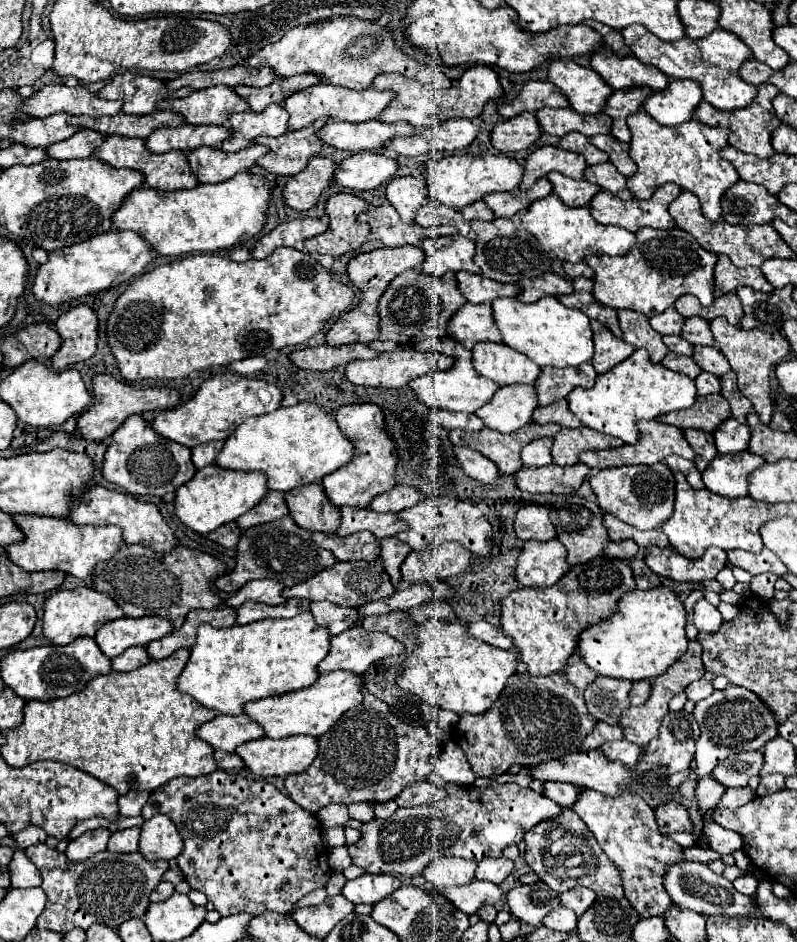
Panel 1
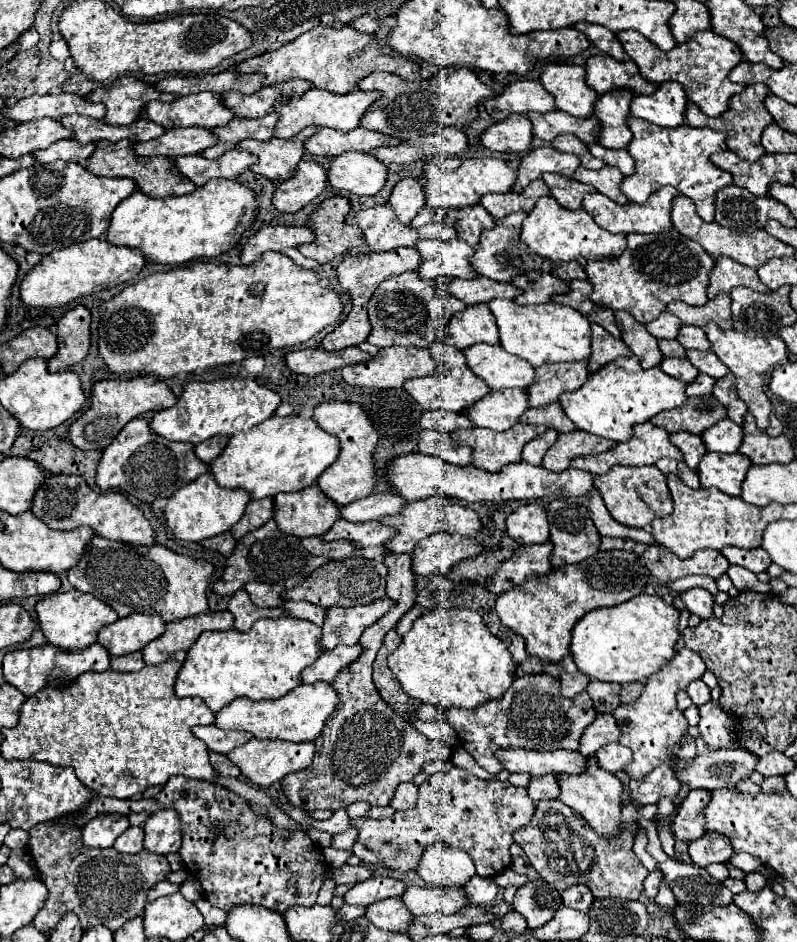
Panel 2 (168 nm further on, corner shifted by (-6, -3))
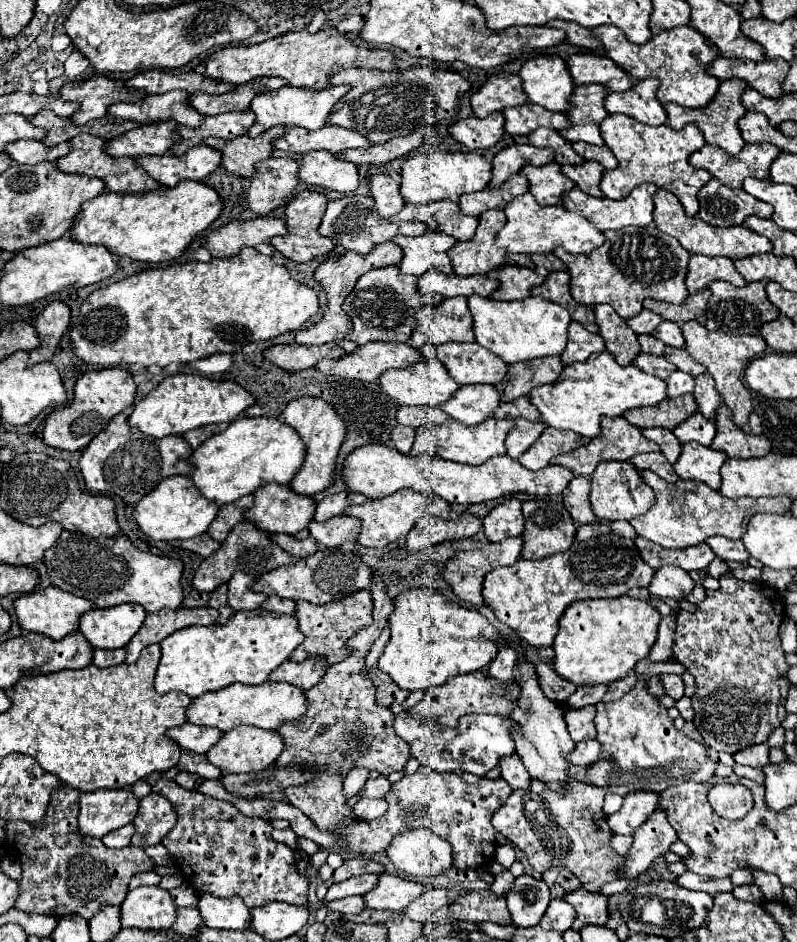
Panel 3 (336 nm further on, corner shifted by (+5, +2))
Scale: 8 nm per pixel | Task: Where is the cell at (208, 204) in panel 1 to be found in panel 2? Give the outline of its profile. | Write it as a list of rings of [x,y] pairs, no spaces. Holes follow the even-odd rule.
[[[212,180],[192,194],[158,200],[136,190],[116,206],[104,238],[116,246],[138,248],[150,262],[180,266],[198,258],[214,258],[230,250],[252,226],[256,210],[254,192],[236,180]]]

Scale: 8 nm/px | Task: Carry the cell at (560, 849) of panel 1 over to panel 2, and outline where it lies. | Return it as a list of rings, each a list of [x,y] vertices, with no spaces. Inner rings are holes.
[[[544,800],[544,802],[536,802],[532,822],[516,830],[512,838],[526,852],[530,866],[540,874],[540,878],[546,880],[558,892],[564,890],[564,886],[584,884],[592,890],[594,898],[638,900],[644,890],[642,886],[644,878],[648,876],[648,870],[642,866],[642,862],[636,858],[632,850],[634,834],[640,828],[638,814],[642,814],[642,818],[651,820],[657,810],[658,806],[655,804],[642,808],[634,808],[632,804],[626,804],[624,806],[624,824],[626,824],[624,834],[616,838],[604,838],[596,834],[584,822],[584,818],[580,818],[580,814],[564,806],[564,802]]]

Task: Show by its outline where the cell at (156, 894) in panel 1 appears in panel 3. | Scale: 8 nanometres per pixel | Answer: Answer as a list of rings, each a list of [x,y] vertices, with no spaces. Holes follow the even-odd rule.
[[[147,871],[147,873],[139,873],[139,875],[133,875],[131,883],[129,883],[129,889],[135,889],[135,887],[141,887],[141,885],[159,885],[161,877],[155,873],[155,871]]]

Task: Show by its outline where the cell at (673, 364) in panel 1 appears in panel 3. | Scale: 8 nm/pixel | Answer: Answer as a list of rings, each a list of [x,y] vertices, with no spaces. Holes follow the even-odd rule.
[[[641,353],[635,361],[633,361],[633,365],[637,365],[639,369],[643,369],[645,373],[651,373],[651,375],[655,375],[655,377],[659,377],[659,379],[667,379],[677,367],[671,363],[671,361],[667,361],[665,357],[657,357],[657,355],[649,355],[649,353]]]

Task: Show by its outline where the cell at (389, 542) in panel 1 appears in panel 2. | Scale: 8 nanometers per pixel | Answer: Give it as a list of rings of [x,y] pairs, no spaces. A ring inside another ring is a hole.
[[[386,554],[386,596],[396,602],[394,610],[388,610],[384,618],[364,630],[360,638],[362,654],[356,662],[348,664],[332,682],[340,698],[340,706],[332,718],[328,718],[320,738],[314,740],[316,754],[312,766],[292,772],[282,778],[282,790],[290,804],[312,812],[312,810],[338,810],[358,800],[370,806],[388,806],[394,790],[402,782],[410,782],[422,768],[432,760],[448,760],[450,750],[440,740],[430,740],[412,728],[402,716],[398,716],[378,694],[372,682],[372,662],[380,650],[386,632],[390,632],[398,620],[414,606],[416,588],[412,558],[408,554]]]

